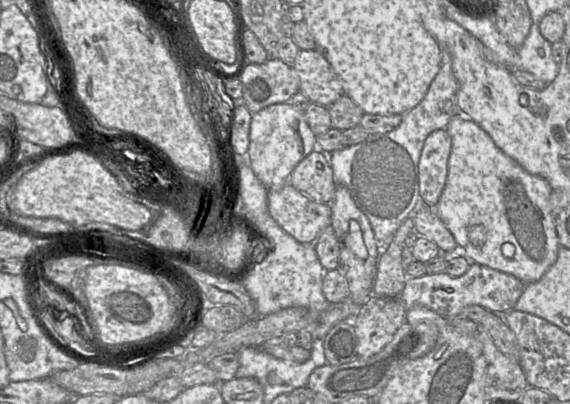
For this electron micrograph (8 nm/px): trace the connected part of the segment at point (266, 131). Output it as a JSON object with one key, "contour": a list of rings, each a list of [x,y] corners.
{"contour":[[[282,102],[252,113],[249,148],[244,160],[268,191],[280,190],[287,184],[295,167],[318,148],[316,136],[311,131],[304,112],[305,110]]]}

